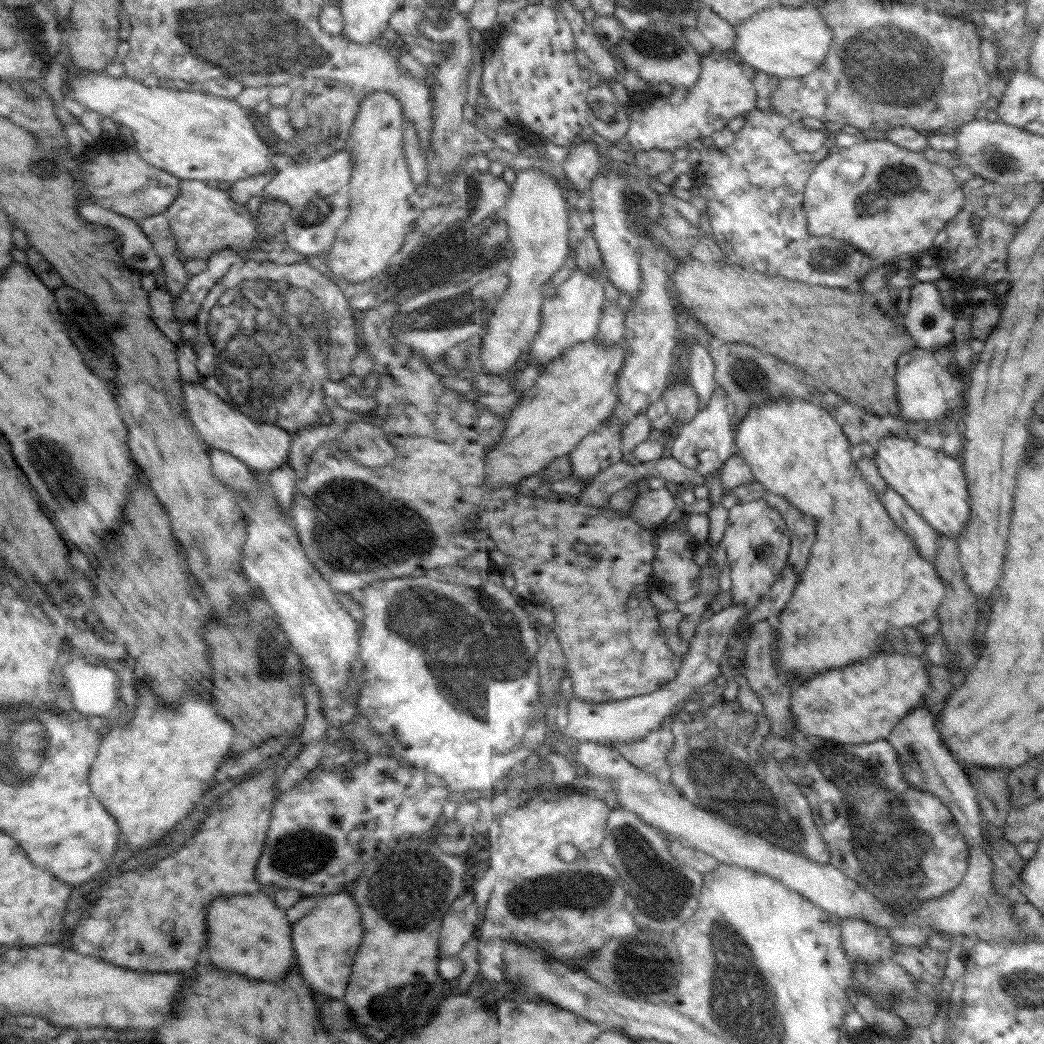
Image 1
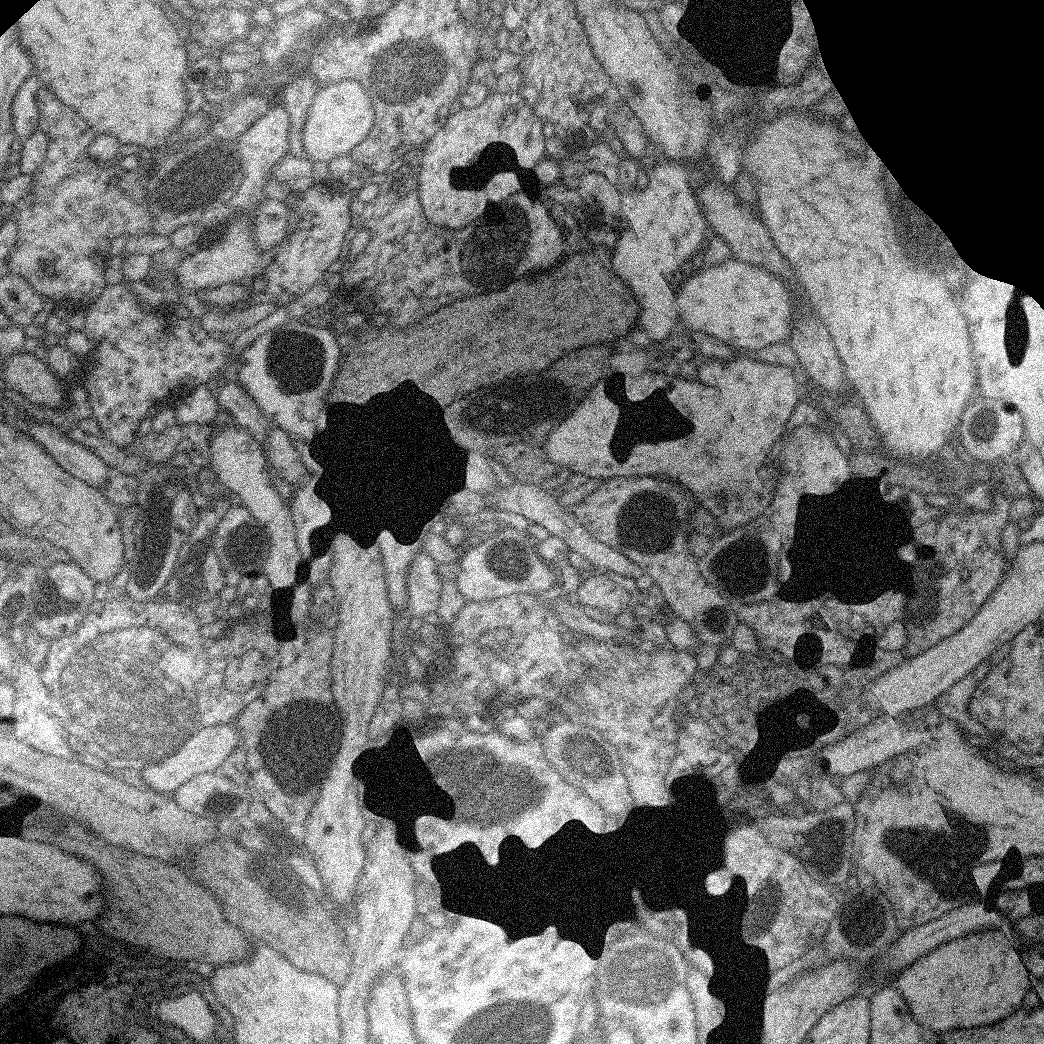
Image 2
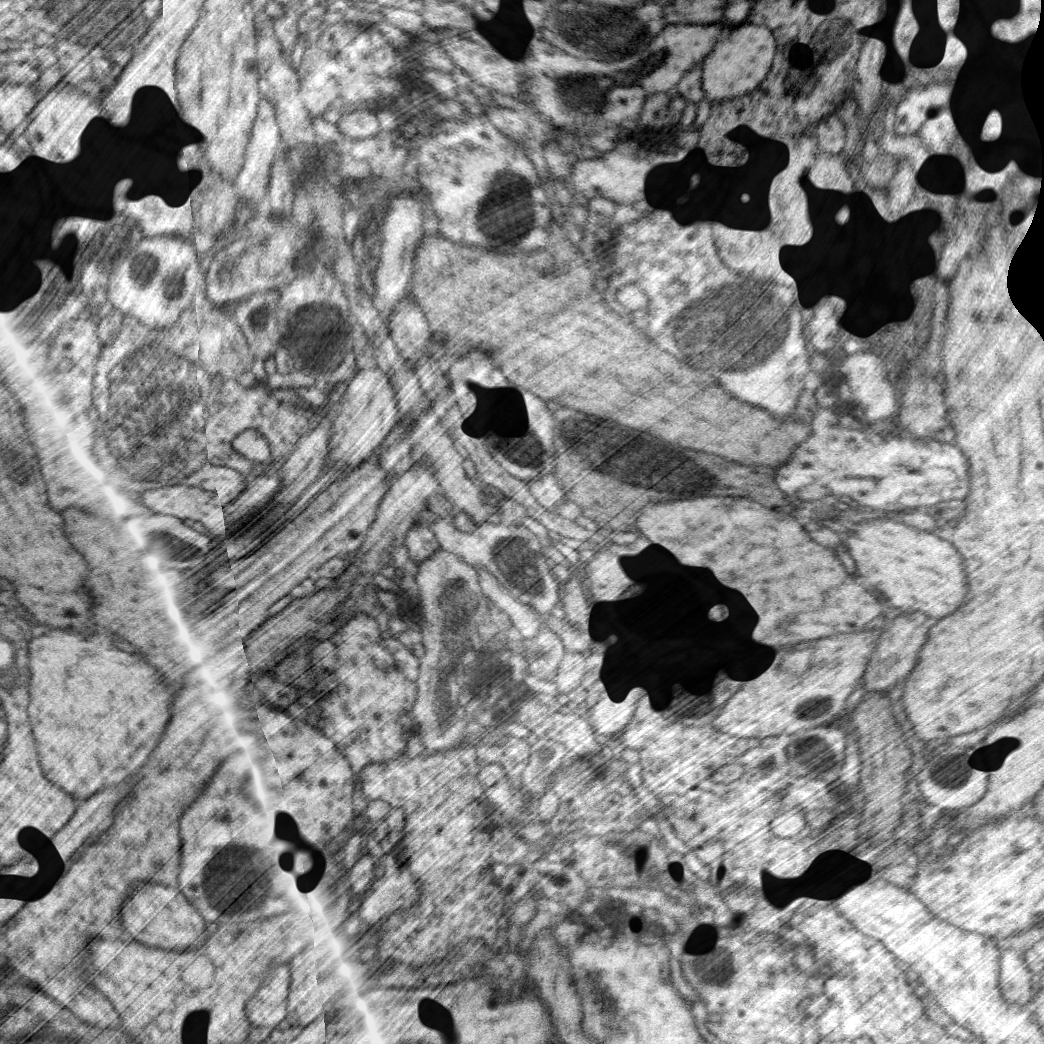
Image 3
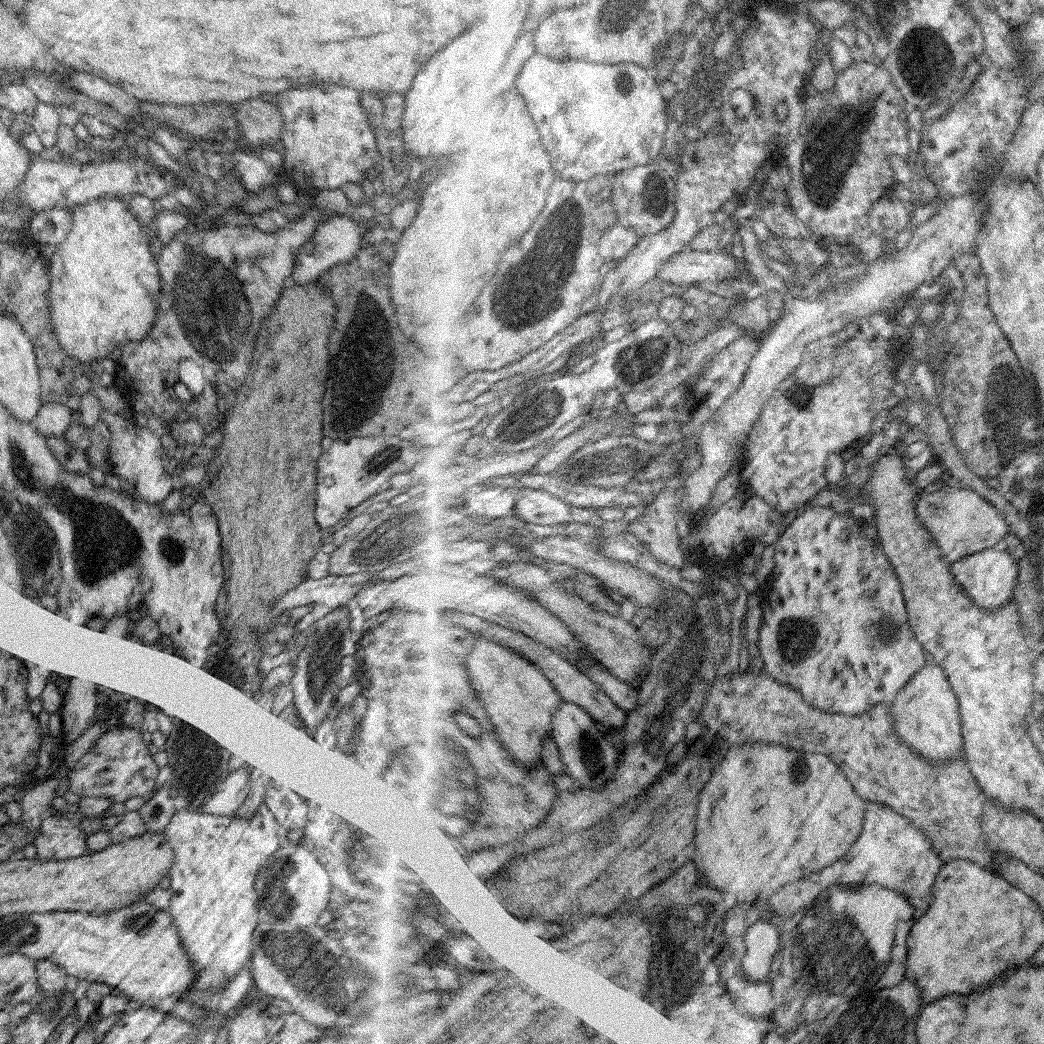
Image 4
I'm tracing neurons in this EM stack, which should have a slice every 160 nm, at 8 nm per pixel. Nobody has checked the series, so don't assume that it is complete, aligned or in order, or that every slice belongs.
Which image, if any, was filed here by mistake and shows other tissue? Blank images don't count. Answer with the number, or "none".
none

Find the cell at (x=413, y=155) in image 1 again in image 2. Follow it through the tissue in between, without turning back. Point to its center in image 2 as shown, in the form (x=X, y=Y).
(x=120, y=489)

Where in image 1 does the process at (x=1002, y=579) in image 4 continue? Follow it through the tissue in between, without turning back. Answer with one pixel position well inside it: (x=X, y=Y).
(x=326, y=937)

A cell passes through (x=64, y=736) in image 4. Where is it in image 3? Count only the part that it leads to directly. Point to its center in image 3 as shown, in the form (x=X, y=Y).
(x=494, y=69)

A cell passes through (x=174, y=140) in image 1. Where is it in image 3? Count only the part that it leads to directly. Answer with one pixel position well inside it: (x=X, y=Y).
(x=68, y=135)

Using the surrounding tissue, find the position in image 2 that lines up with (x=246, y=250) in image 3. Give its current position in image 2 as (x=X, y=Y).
(x=148, y=560)

